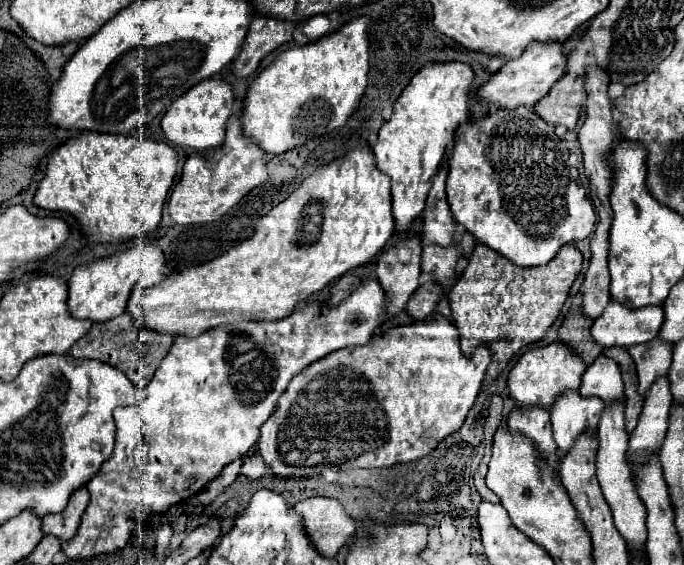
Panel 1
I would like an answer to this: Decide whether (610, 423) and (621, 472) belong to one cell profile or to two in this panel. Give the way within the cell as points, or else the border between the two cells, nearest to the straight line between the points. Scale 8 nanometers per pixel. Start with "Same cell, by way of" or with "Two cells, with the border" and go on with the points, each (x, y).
Same cell, by way of (618, 466)

